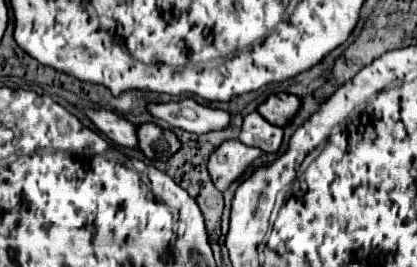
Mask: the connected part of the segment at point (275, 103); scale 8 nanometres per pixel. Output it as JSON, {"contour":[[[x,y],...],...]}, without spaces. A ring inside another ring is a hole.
{"contour":[[[278,93],[278,95],[272,95],[268,97],[260,107],[258,107],[258,113],[270,121],[272,125],[286,125],[286,121],[290,121],[294,117],[294,113],[298,111],[300,107],[300,99],[294,97],[294,95],[288,95],[288,93]]]}

